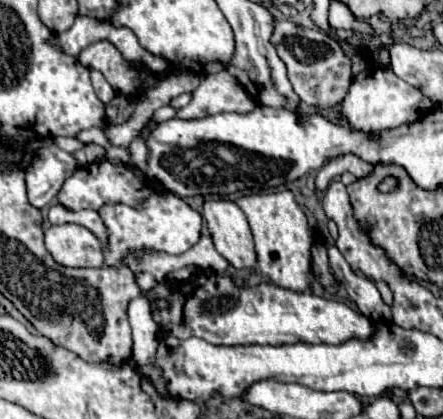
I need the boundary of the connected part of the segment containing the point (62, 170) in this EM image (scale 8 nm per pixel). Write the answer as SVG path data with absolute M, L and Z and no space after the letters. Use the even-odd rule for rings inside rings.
M57 144L39 148L35 162L27 168L29 202L37 208L47 206L77 166L77 160Z

